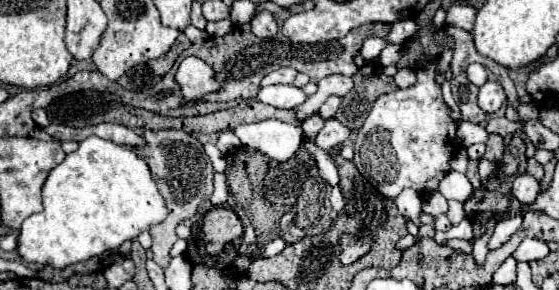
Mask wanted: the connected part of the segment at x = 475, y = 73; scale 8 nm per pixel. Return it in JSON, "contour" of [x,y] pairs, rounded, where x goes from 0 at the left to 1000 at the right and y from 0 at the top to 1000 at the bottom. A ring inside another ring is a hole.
{"contour":[[[843,217],[843,224],[832,238],[832,252],[835,252],[835,272],[839,272],[846,293],[853,293],[853,300],[860,300],[860,293],[871,279],[871,245],[868,245],[868,231],[864,231],[860,217]]]}

